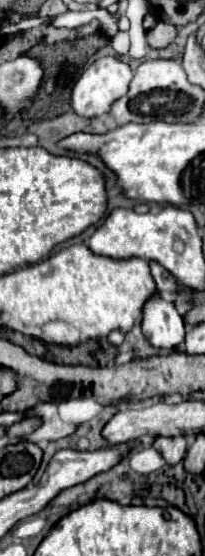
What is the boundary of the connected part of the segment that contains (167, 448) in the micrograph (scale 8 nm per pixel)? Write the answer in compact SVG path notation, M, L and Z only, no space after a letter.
M182 435L180 437L156 437L154 449L162 453L162 457L164 457L166 463L174 465L174 463L178 463L178 461L184 459L186 449L188 449L188 441Z

